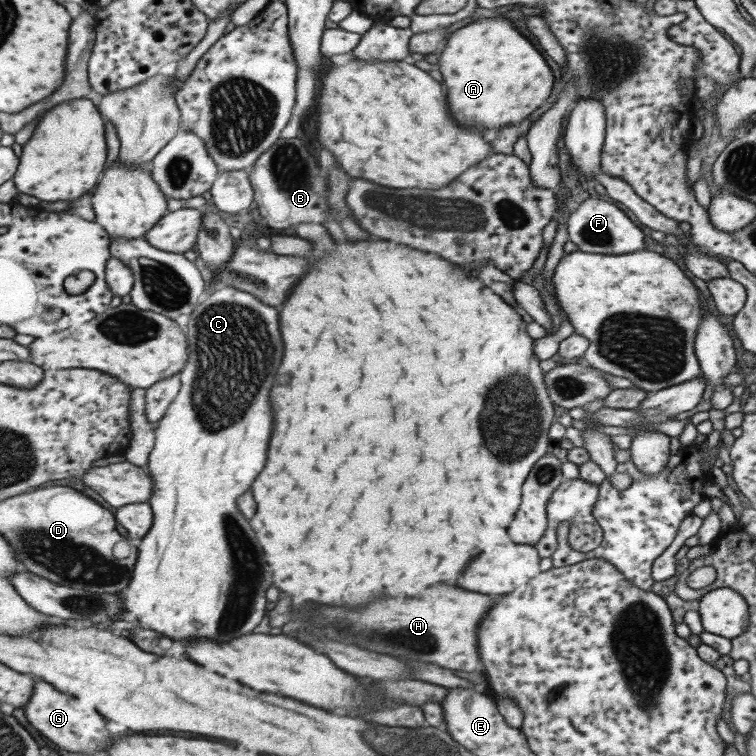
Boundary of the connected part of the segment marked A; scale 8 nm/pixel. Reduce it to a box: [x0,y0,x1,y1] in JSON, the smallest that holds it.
[435,16,553,128]

